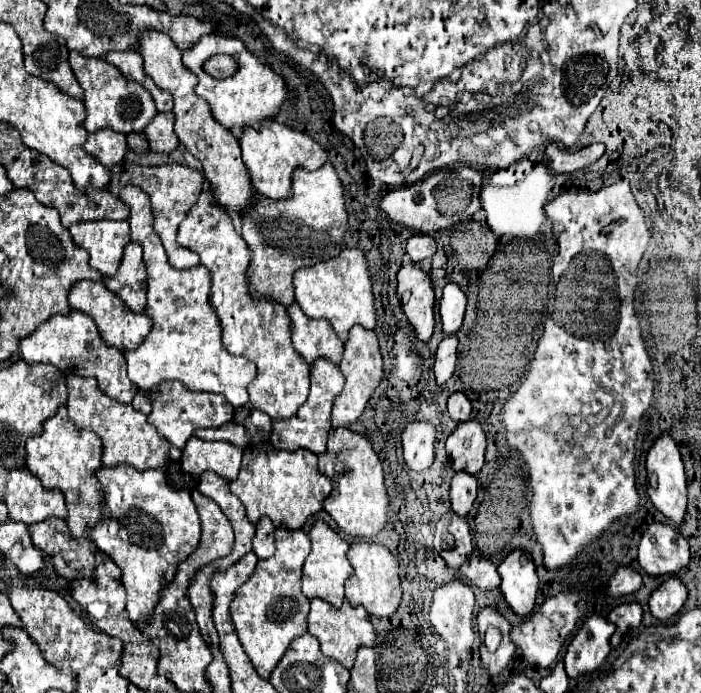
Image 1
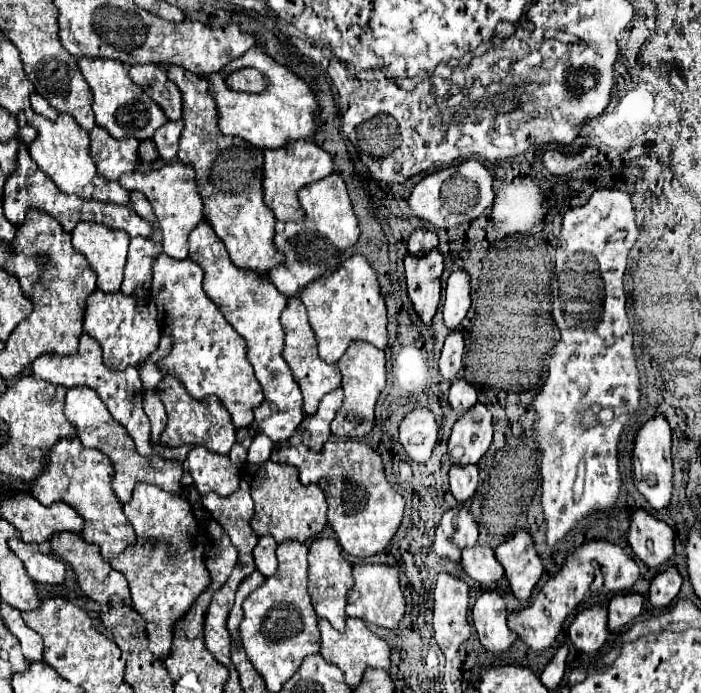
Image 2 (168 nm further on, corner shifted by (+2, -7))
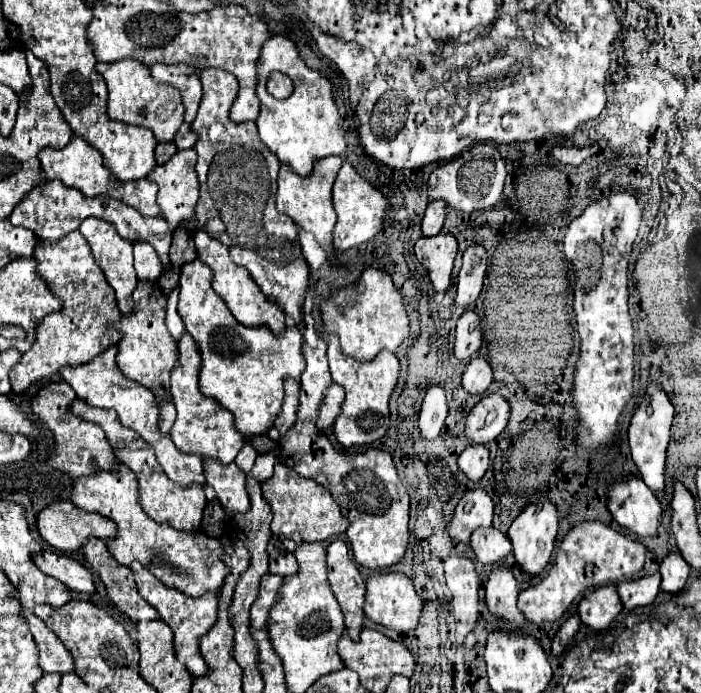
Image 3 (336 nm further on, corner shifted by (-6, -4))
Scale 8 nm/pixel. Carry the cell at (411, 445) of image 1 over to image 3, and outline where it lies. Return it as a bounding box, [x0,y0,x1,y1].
[419,383,447,439]

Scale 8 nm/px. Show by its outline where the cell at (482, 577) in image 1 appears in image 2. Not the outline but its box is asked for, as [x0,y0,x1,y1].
[461,546,503,586]

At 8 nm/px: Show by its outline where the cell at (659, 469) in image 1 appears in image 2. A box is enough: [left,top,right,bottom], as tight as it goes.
[631,416,673,510]

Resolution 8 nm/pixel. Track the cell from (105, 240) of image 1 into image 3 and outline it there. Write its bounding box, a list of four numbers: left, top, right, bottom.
[79,217,137,315]

